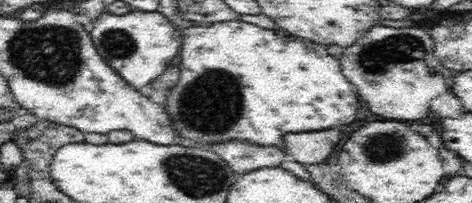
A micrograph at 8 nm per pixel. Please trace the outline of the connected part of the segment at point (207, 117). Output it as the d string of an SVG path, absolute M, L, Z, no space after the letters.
M242 20L219 21L210 26L185 25L181 30L181 63L178 83L169 89L165 105L176 131L201 144L244 140L282 148L286 133L320 131L350 125L360 109L352 83L342 75L339 59L316 42L294 37L282 28L265 29Z

